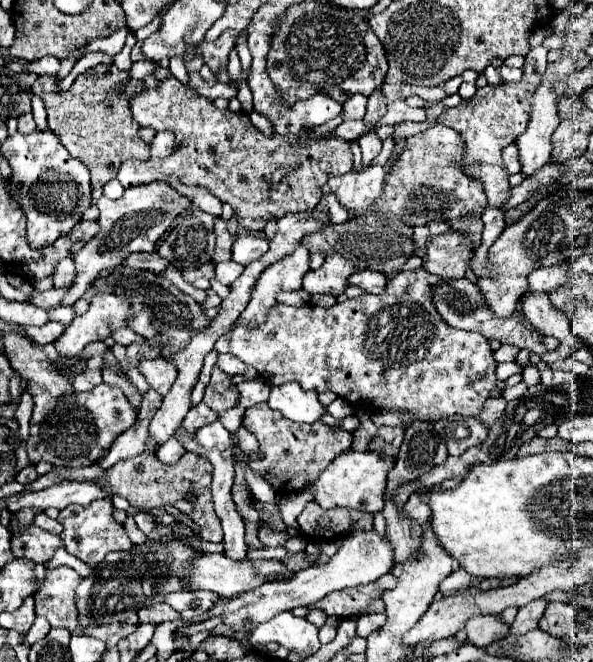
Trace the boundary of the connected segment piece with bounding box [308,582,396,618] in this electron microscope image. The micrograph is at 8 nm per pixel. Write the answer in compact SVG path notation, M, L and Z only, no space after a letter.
M374 582L364 584L356 588L346 588L340 592L332 592L314 606L308 606L310 610L320 608L328 616L340 616L348 618L352 614L368 614L368 612L384 612L384 602L380 594L388 588L394 588L394 582Z

